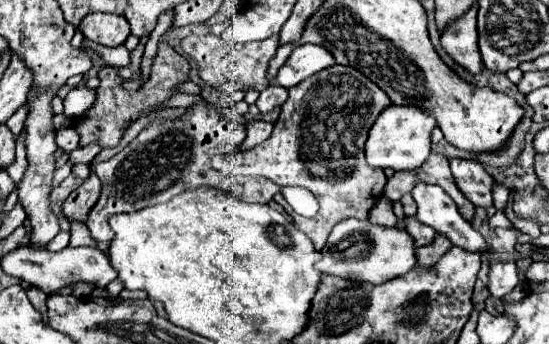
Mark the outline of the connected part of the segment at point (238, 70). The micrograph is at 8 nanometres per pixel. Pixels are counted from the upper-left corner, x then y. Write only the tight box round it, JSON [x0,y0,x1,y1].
[181,34,279,90]

